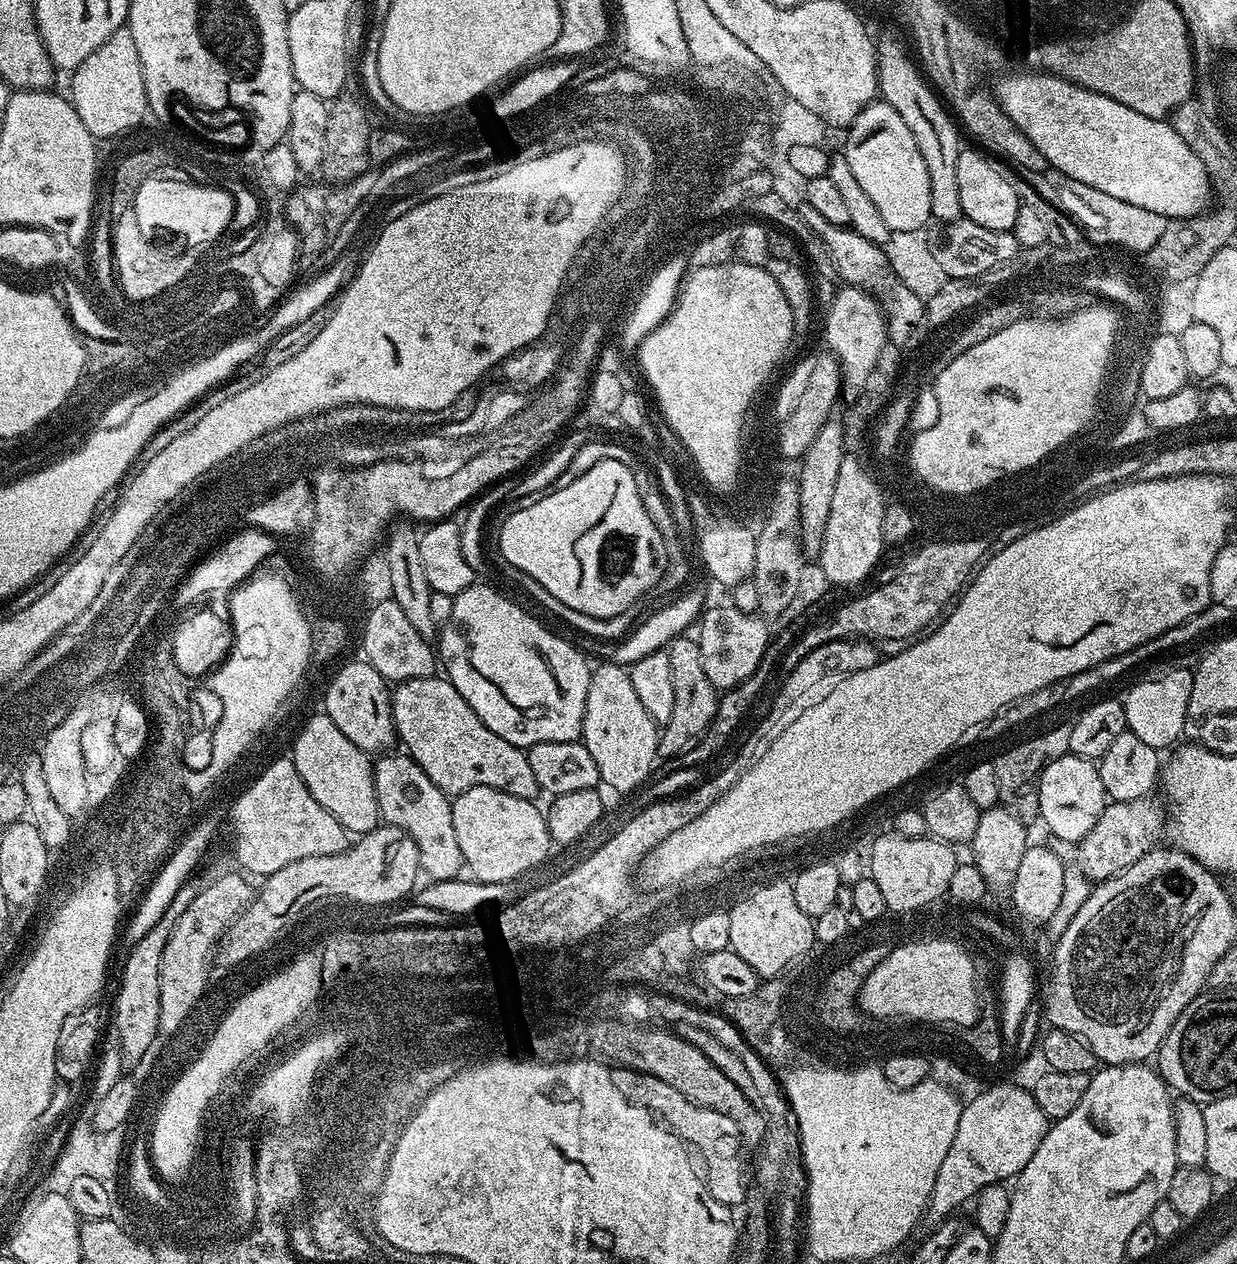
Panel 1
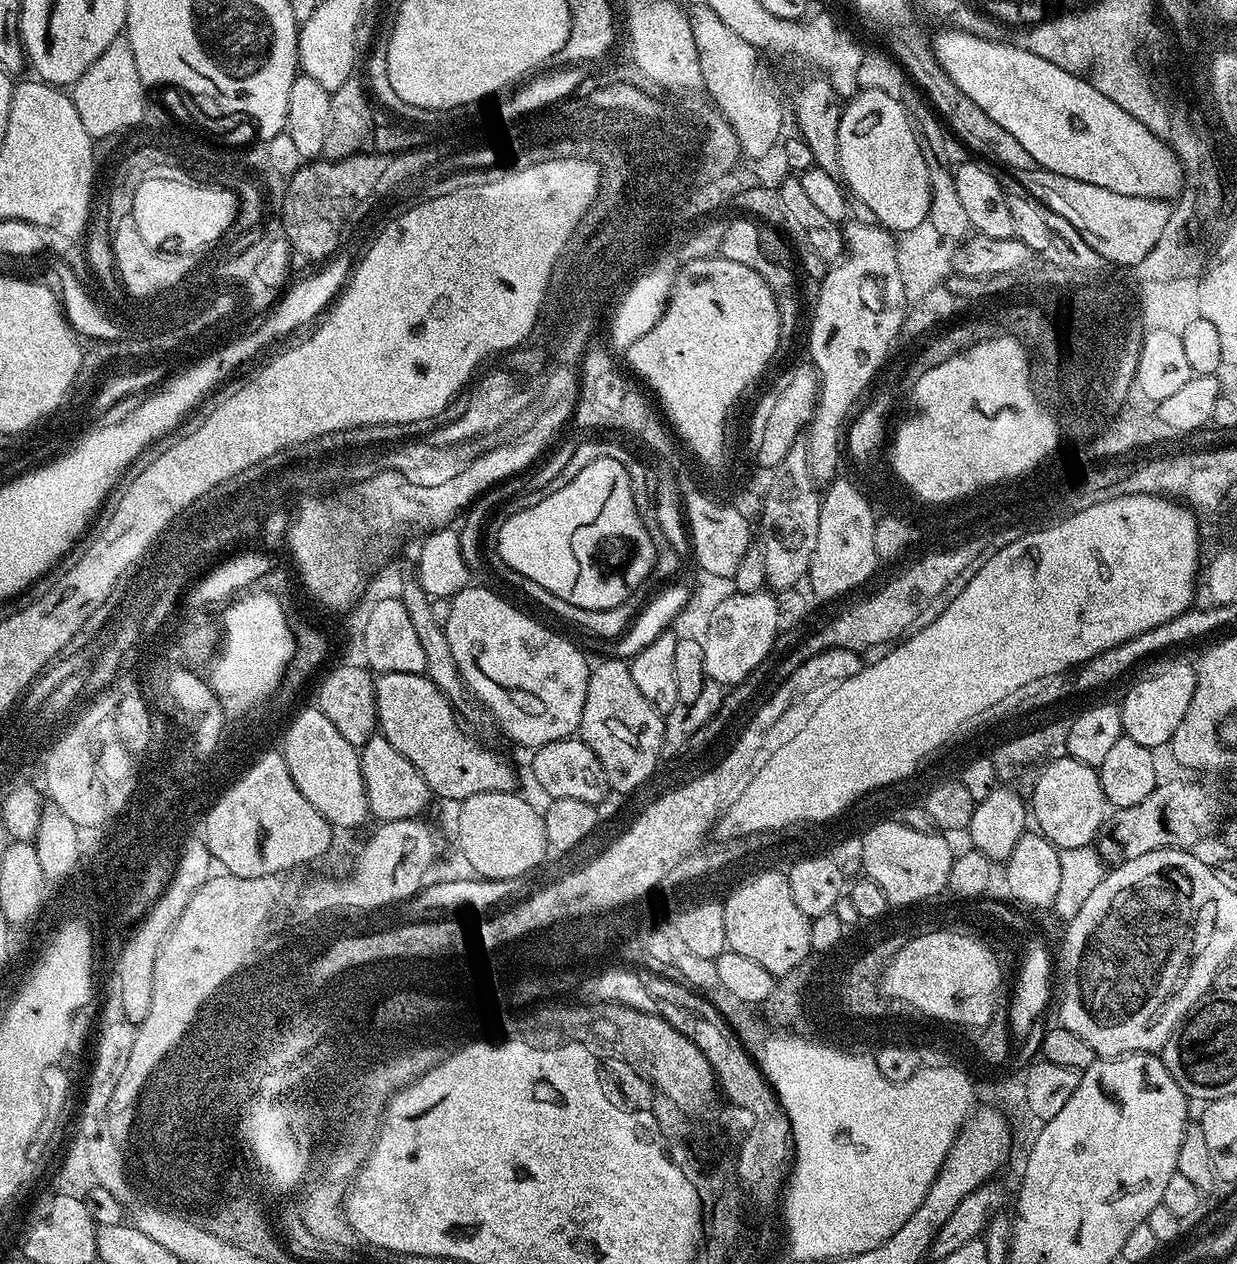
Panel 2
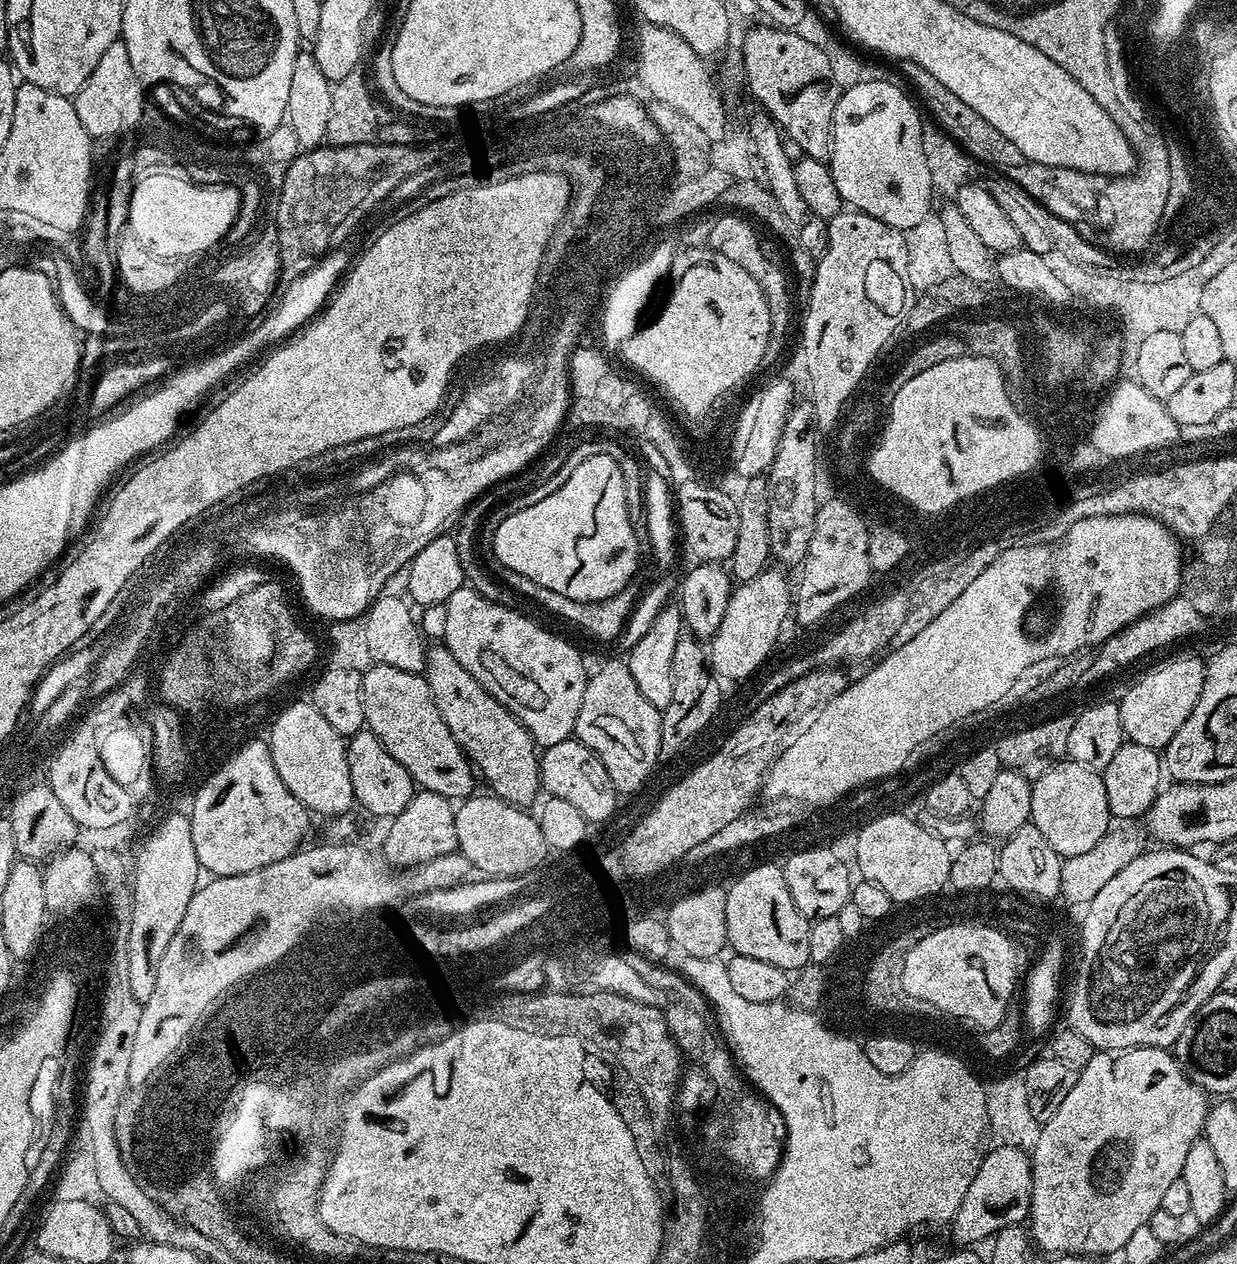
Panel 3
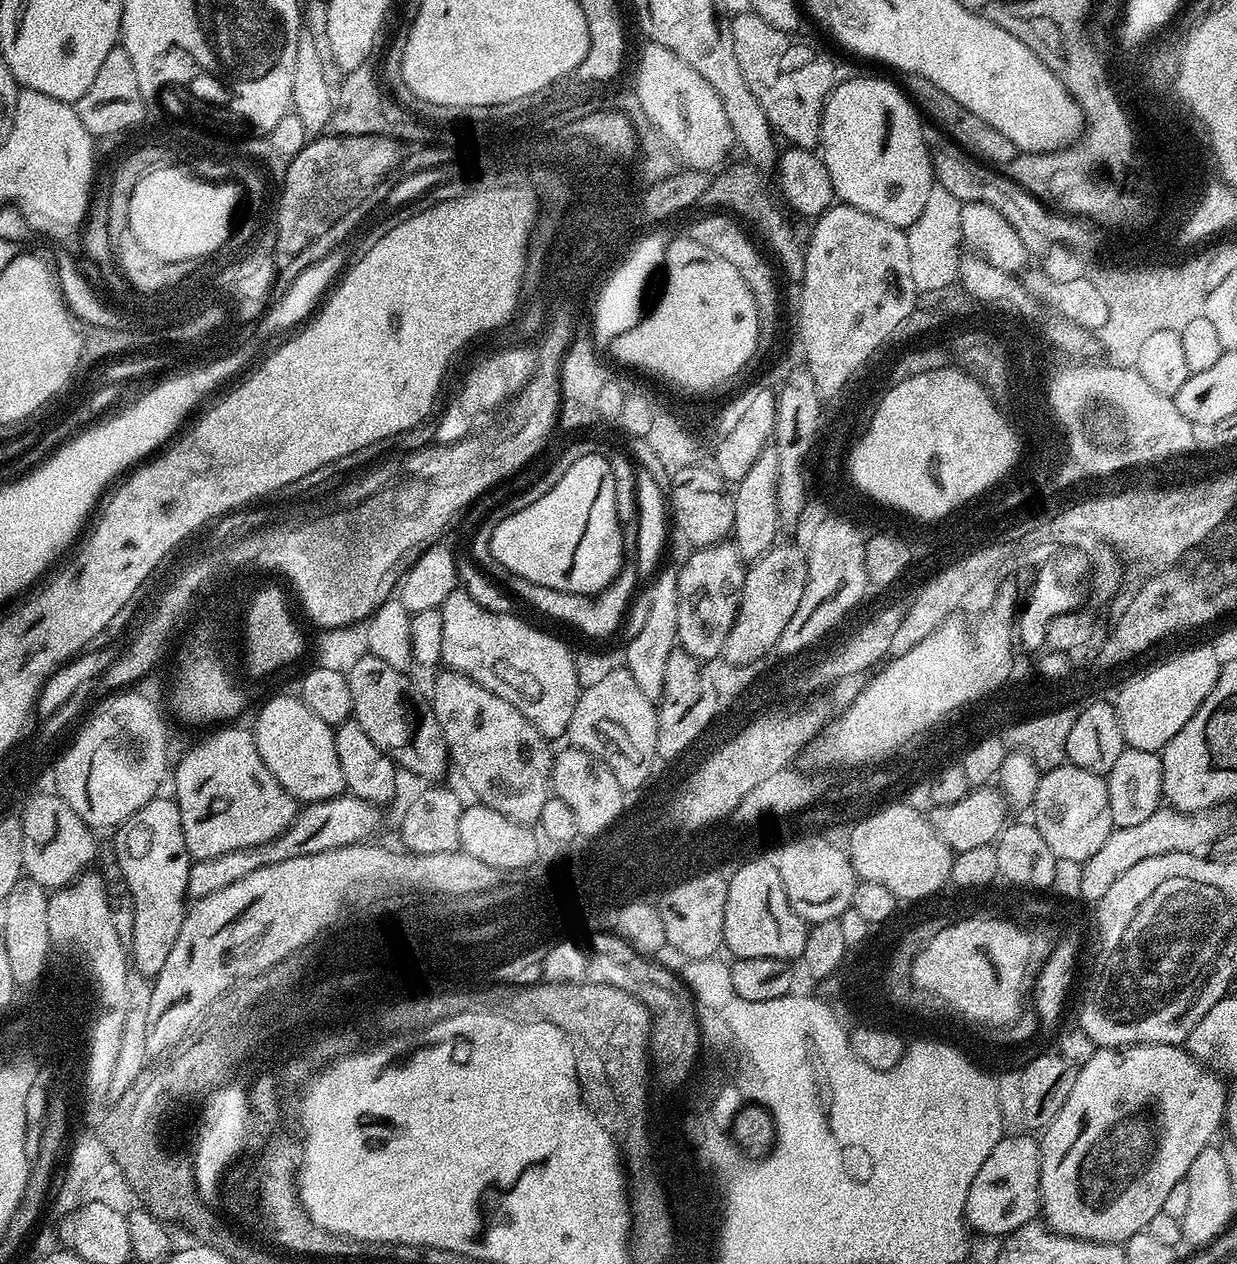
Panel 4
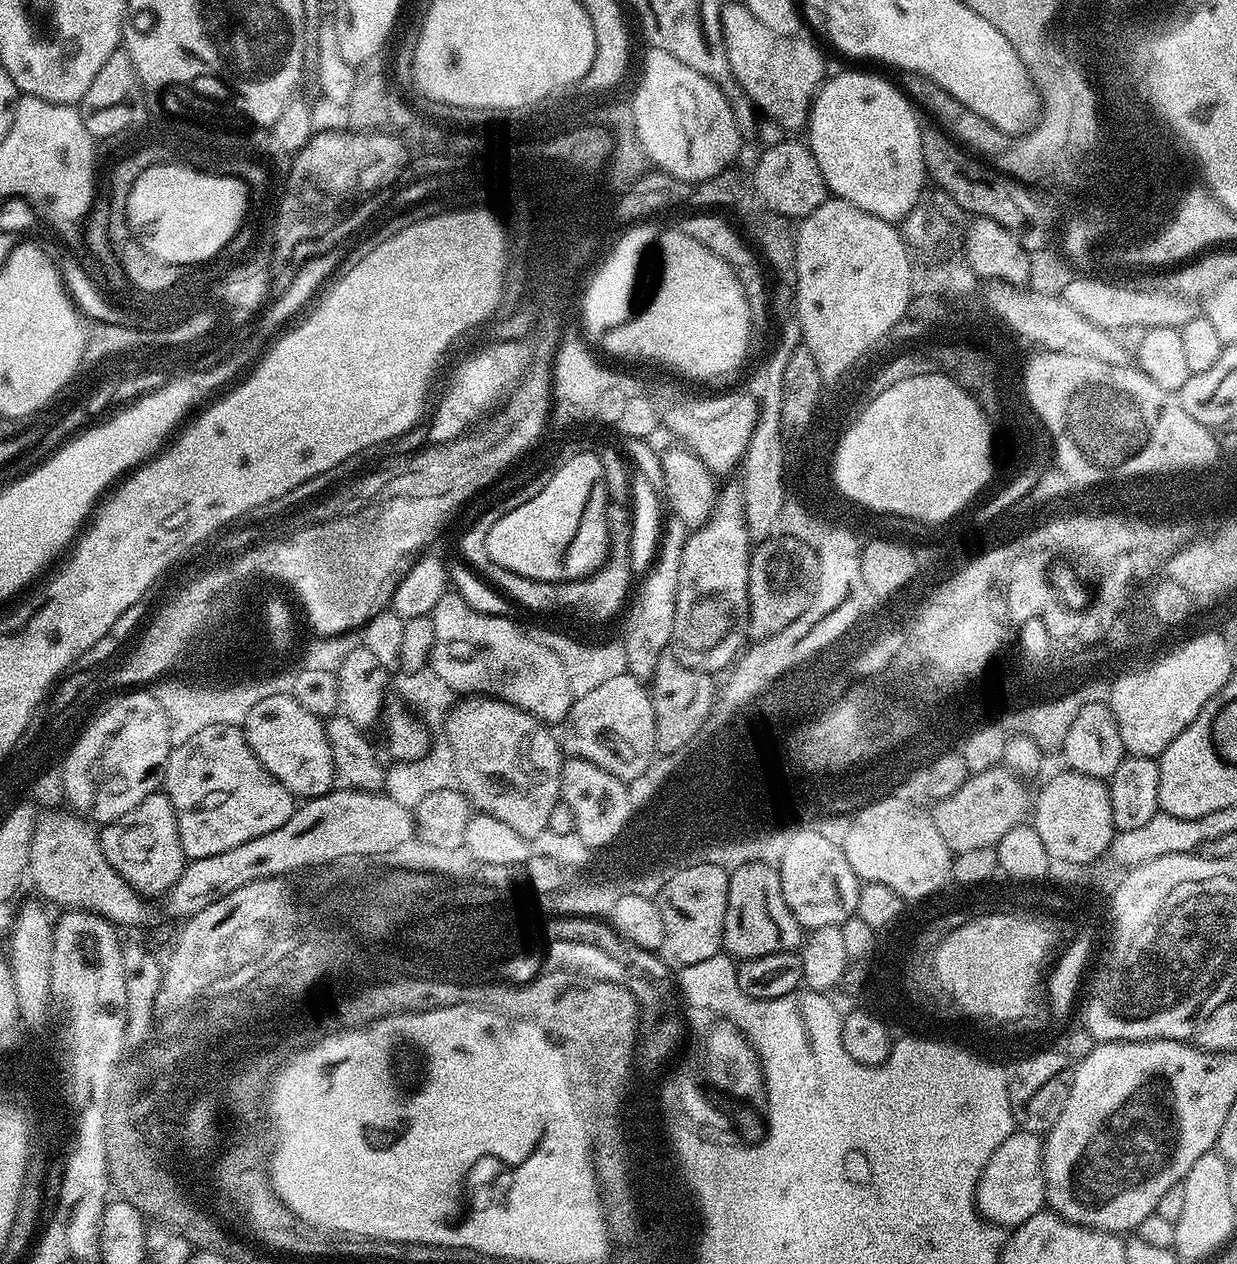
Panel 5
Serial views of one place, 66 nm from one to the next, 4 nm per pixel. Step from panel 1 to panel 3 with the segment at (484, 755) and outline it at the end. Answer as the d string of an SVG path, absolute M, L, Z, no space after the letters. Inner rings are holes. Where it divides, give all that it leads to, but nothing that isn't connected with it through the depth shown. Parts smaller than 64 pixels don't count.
M373 663L362 672L360 681L367 731L375 734L382 746L406 766L423 791L442 794L453 802L463 801L477 791L478 773L450 734L450 726L442 722L442 714L438 714L430 686L421 673Z

